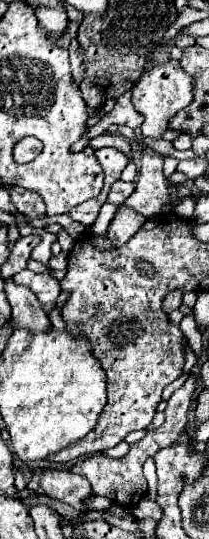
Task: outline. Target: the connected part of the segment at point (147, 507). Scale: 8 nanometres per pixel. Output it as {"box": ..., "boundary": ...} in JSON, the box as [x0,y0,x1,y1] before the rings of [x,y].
{"box":[132,496,163,521],"boundary":[[[147,496],[143,497],[134,509],[132,508],[132,513],[134,513],[137,519],[153,517],[156,521],[159,521],[163,515],[158,504],[150,501]]]}

